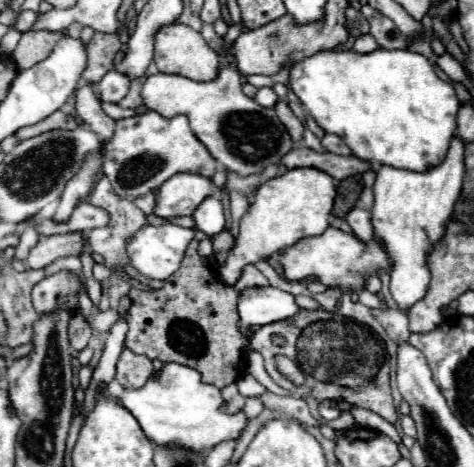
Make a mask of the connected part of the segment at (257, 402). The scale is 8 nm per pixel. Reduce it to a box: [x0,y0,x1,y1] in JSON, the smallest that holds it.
[244,396,264,420]

